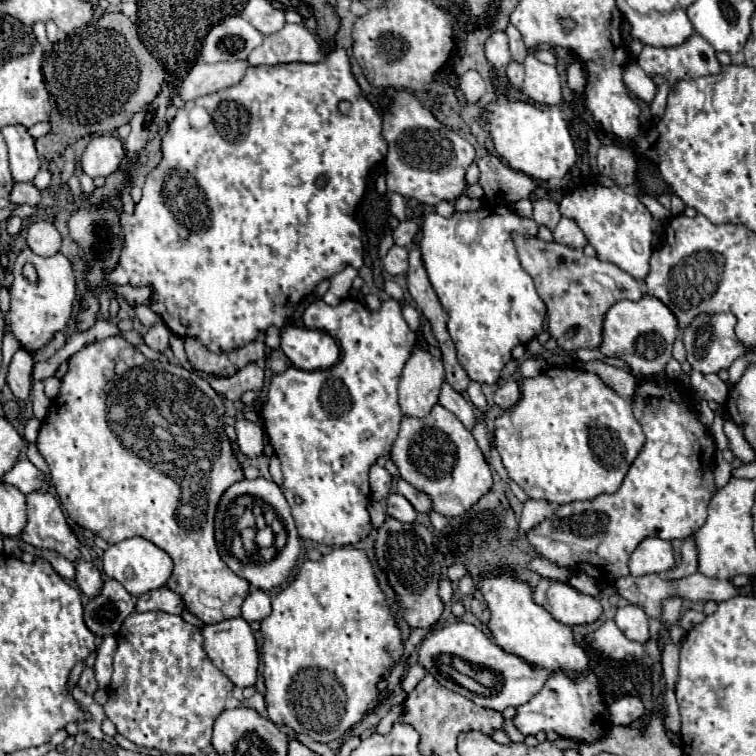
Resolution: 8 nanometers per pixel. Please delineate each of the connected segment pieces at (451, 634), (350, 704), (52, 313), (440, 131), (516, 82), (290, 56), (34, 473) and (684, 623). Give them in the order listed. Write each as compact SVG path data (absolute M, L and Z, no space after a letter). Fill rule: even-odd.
M455 622L455 624L443 626L443 628L433 630L431 634L427 634L423 644L421 644L421 650L419 650L419 662L443 686L463 694L465 698L473 700L477 706L491 708L491 710L497 710L497 712L503 712L507 706L521 706L521 704L529 702L529 698L533 698L541 690L541 686L547 682L547 678L549 678L549 670L541 670L541 668L529 666L529 662L525 662L523 658L517 658L517 654L509 654L509 652L501 650L501 646L497 646L491 638L487 638L479 628L475 628L473 624L465 624L465 622ZM445 654L447 656L459 656L459 658L463 658L469 664L479 664L479 666L487 666L487 668L495 670L499 674L499 680L501 680L503 688L499 692L491 694L491 696L479 696L479 694L473 694L473 692L465 690L451 676L447 676L443 668L439 668L439 664L441 664L439 656L445 656Z
M343 546L323 556L319 562L305 560L291 584L275 598L273 610L261 620L263 634L263 678L267 686L265 702L275 724L291 726L317 742L333 742L351 730L379 702L377 682L403 656L405 644L395 614L385 602L373 564L365 550Z
M25 248L13 266L13 286L11 286L11 310L5 314L5 322L9 324L9 330L17 336L21 346L25 350L37 350L45 346L55 332L61 332L67 328L67 322L73 314L75 304L75 276L71 262L61 254L53 254L49 258L37 256L31 248ZM25 262L31 262L39 274L39 284L29 284L23 276Z
M397 92L393 104L385 112L385 116L383 116L383 138L389 144L389 152L387 152L387 158L385 158L389 192L399 192L401 196L417 198L419 202L431 204L431 206L435 206L443 200L455 202L463 194L463 190L465 190L465 170L475 160L475 148L467 140L463 140L457 132L443 126L431 114L431 110L425 108L409 92Z
M511 62L507 66L505 74L507 74L507 82L509 82L511 88L521 88L521 84L523 84L523 66L521 64Z
M285 24L279 32L265 36L263 44L249 54L251 66L281 62L319 62L323 58L315 36L303 24Z
M21 458L5 476L3 476L3 482L7 484L13 484L15 488L19 488L23 494L29 494L29 492L35 492L41 488L43 484L43 472L31 464L27 458Z
M687 610L683 616L681 616L681 628L683 630L691 630L695 624L703 622L705 620L705 614L703 612L697 612L697 610Z

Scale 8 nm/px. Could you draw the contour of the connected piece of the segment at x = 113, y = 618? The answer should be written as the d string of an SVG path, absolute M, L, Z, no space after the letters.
M107 580L101 594L87 602L85 606L85 624L93 634L109 636L117 634L121 622L135 610L133 596L117 582Z

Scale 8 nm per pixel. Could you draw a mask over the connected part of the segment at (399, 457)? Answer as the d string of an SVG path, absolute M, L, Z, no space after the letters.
M441 404L433 406L425 418L401 420L399 436L391 448L391 460L399 468L401 478L427 494L431 508L449 518L465 514L465 510L469 510L493 486L493 472L487 466L473 434Z

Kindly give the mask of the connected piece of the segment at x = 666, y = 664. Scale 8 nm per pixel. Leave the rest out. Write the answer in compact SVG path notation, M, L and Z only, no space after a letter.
M665 646L663 648L663 674L665 674L665 680L667 680L667 686L671 690L675 690L675 684L677 684L677 676L679 676L679 646Z

